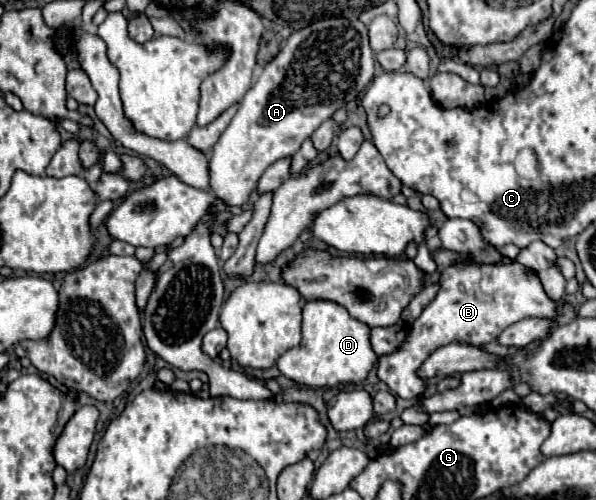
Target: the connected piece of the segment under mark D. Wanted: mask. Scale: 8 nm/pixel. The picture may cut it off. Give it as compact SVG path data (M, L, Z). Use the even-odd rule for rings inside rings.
M313 300L303 306L301 344L287 350L279 360L279 372L295 384L309 388L333 388L339 384L357 384L367 378L377 362L377 354L369 344L369 326L351 318L349 312L325 300Z

